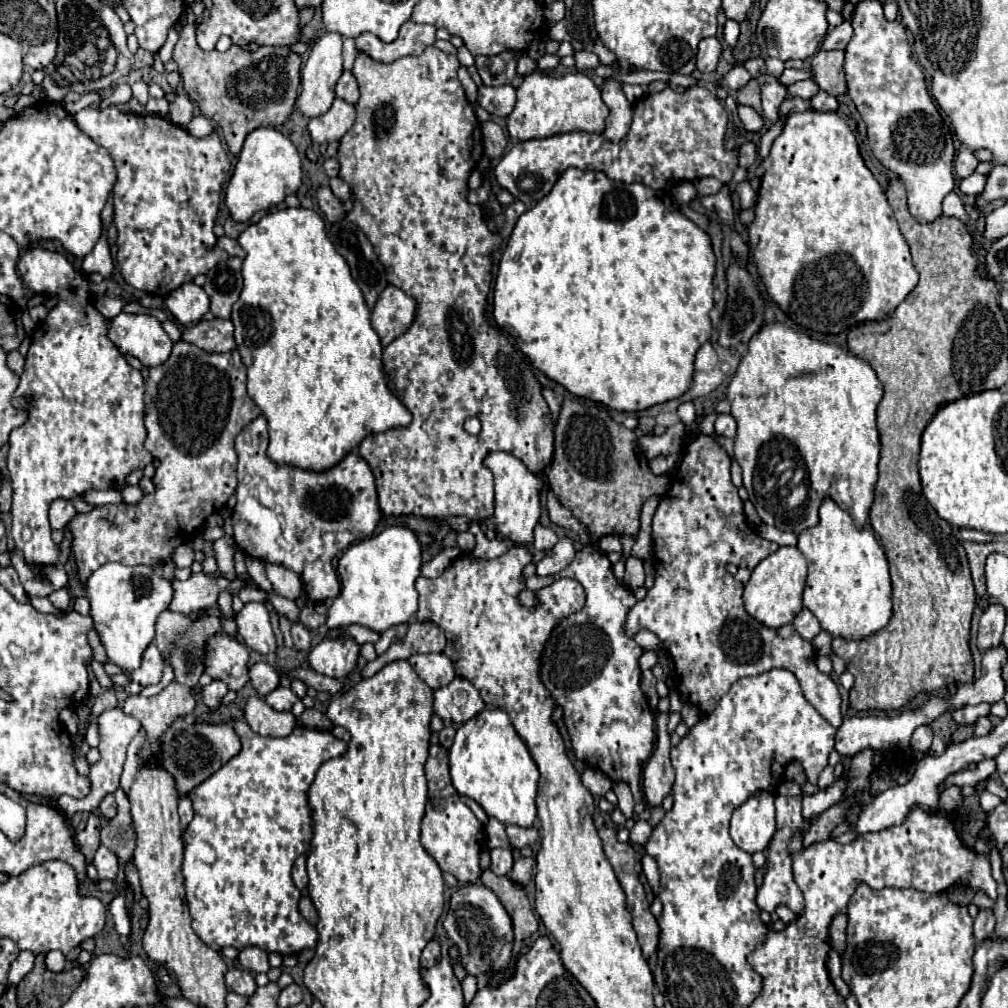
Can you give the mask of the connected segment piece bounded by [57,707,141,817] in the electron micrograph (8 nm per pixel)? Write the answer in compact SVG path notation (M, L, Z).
M119 707L117 709L111 709L111 711L105 711L97 717L97 723L99 723L99 735L101 735L101 743L99 743L99 751L101 751L101 761L91 765L91 793L83 799L75 799L73 797L63 795L57 800L57 807L63 815L73 815L77 811L93 811L99 807L101 799L109 793L115 793L117 787L119 787L119 777L121 777L121 771L123 771L123 763L125 763L125 753L127 753L127 747L131 743L131 739L135 737L135 733L141 729L141 723L131 717L131 715L125 715Z

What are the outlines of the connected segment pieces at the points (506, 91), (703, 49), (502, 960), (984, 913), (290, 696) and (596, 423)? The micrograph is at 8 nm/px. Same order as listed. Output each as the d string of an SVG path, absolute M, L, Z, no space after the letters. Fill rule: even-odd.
M511 85L479 87L479 105L495 117L507 117L515 105L515 89Z
M715 37L703 39L699 43L699 53L697 53L697 71L701 73L715 71L719 57L721 57L721 43Z
M467 883L451 895L443 925L447 935L457 943L467 973L491 973L491 969L503 969L509 965L513 949L511 919L495 893L483 883Z
M979 909L977 919L975 919L975 941L983 941L991 937L995 931L995 917L991 909Z
M277 687L275 691L271 691L267 697L265 697L265 701L273 707L273 709L277 709L277 711L291 711L291 707L293 707L293 703L297 701L299 697L291 691L291 689L287 689L287 687Z
M563 399L559 419L555 423L555 455L547 471L549 485L557 501L567 507L595 537L605 535L631 535L637 537L641 527L641 507L649 495L663 495L669 479L657 477L651 473L647 459L637 443L637 435L621 423L615 423L609 415L609 409L601 403L589 399Z

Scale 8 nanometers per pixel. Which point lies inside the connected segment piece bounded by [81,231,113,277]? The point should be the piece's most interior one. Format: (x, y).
(99, 259)

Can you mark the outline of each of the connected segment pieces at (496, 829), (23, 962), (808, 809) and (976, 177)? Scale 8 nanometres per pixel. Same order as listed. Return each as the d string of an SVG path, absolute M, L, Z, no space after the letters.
M489 817L489 822L485 826L487 849L501 847L510 848L509 839L505 830L505 825L493 817Z
M31 951L19 953L19 957L15 959L15 963L11 965L11 971L9 971L9 983L11 985L17 985L33 969L33 959L35 959L35 955Z
M845 775L839 781L835 781L831 787L827 787L815 795L805 797L803 799L803 815L805 817L817 817L819 813L827 811L831 805L841 801L843 789L845 789Z
M971 173L969 177L965 177L959 185L961 193L965 195L979 195L983 189L985 189L985 183L987 183L987 177L981 175L981 173Z

